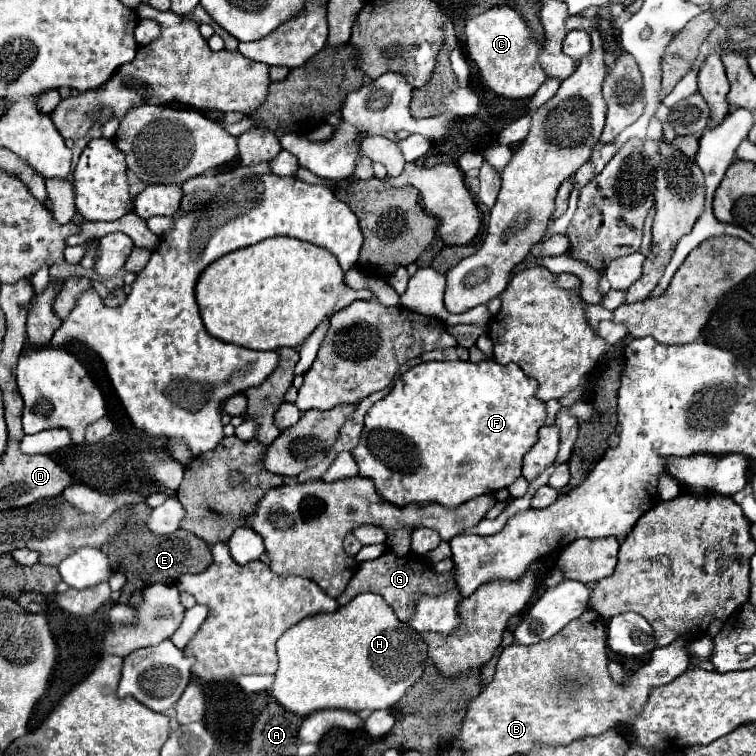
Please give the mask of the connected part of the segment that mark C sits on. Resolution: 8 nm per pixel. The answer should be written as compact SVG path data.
M495 6L479 16L467 20L465 26L469 58L479 66L485 84L505 98L529 98L547 80L539 64L539 52L543 44L535 40L525 20L511 6Z

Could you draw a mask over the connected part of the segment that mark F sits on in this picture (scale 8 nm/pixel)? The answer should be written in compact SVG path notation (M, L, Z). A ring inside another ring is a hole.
M481 360L481 362L421 362L407 372L401 374L399 380L395 380L393 390L379 402L375 402L369 412L365 414L365 428L361 434L361 440L355 450L351 450L357 466L359 466L359 476L367 476L375 482L377 494L395 506L409 506L409 504L429 504L437 502L445 508L457 508L463 502L481 496L481 494L491 494L501 488L507 488L517 476L521 476L521 460L523 454L537 442L537 430L545 424L545 402L535 398L537 382L533 382L517 364L507 364L501 366L495 360Z

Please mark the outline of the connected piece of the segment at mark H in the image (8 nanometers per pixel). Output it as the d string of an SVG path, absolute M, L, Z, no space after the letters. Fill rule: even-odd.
M359 594L337 612L321 612L303 618L279 638L277 654L279 668L269 692L281 706L299 716L309 716L323 708L341 708L351 712L361 712L365 708L391 708L401 700L405 690L415 684L427 664L427 644L421 634L401 622L379 594Z

